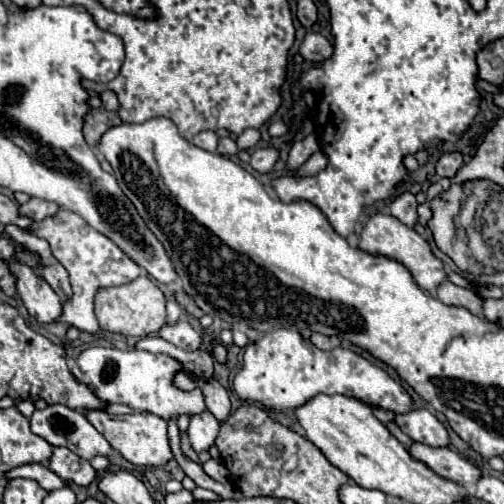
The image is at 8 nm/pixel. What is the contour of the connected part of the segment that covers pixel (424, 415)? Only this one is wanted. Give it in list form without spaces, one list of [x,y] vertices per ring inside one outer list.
[[[413,408],[407,414],[395,414],[395,422],[415,442],[423,442],[429,446],[449,444],[445,426],[427,408]]]

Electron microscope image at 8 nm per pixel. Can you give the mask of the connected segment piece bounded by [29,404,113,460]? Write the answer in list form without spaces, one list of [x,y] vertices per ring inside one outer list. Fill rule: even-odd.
[[[53,404],[53,406],[47,406],[43,410],[35,410],[35,414],[31,416],[29,422],[31,422],[31,430],[37,436],[45,438],[53,446],[69,448],[71,452],[75,452],[77,456],[81,456],[85,460],[91,460],[97,454],[101,454],[101,456],[111,456],[113,454],[113,448],[109,446],[109,442],[89,424],[89,420],[81,412],[71,410],[63,404]]]

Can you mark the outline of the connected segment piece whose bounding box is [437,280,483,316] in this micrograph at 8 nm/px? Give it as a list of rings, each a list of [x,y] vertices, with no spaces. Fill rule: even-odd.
[[[443,282],[439,284],[437,288],[437,298],[445,304],[453,304],[453,306],[463,306],[467,308],[471,314],[475,316],[483,316],[481,312],[481,296],[475,292],[475,290],[469,290],[469,288],[459,288],[451,282]]]

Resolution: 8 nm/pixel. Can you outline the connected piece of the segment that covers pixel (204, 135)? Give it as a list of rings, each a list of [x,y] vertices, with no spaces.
[[[203,130],[193,138],[193,144],[203,148],[203,150],[207,150],[207,152],[215,152],[217,150],[217,142],[219,142],[219,138],[217,138],[217,134],[213,130]]]

